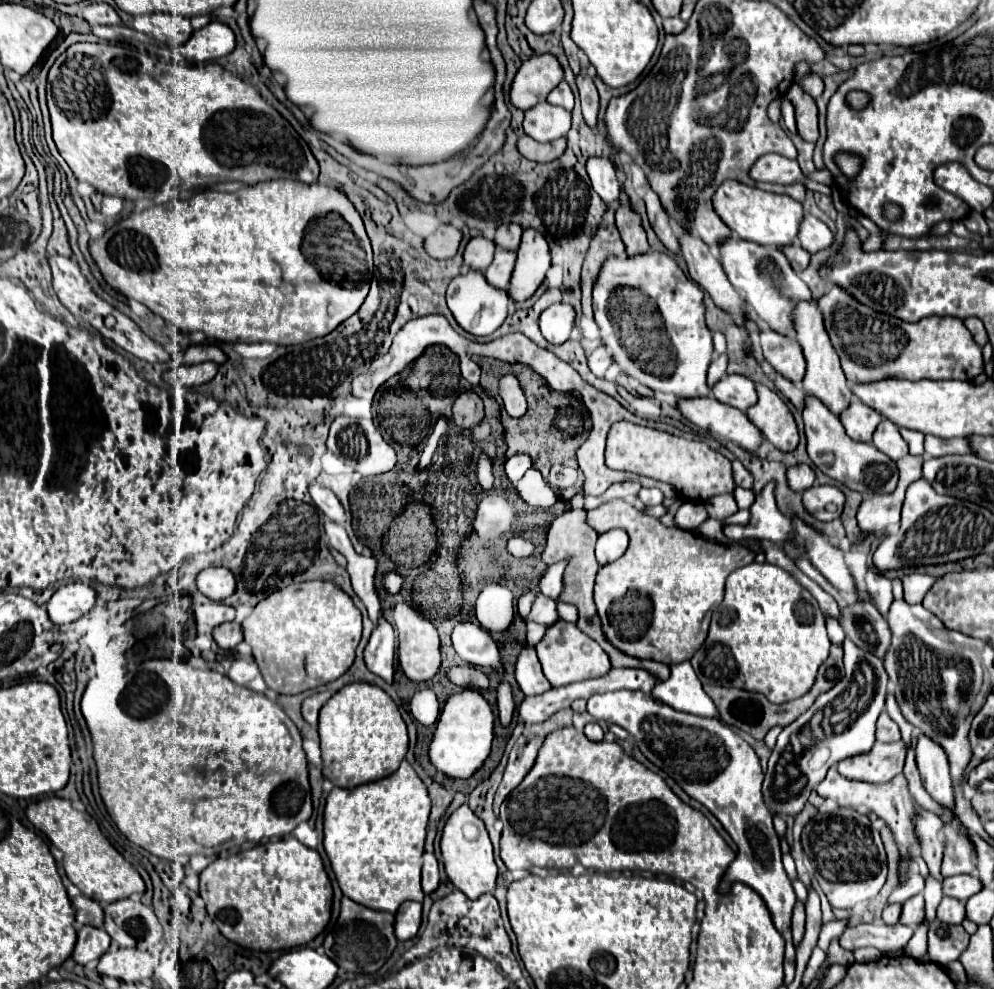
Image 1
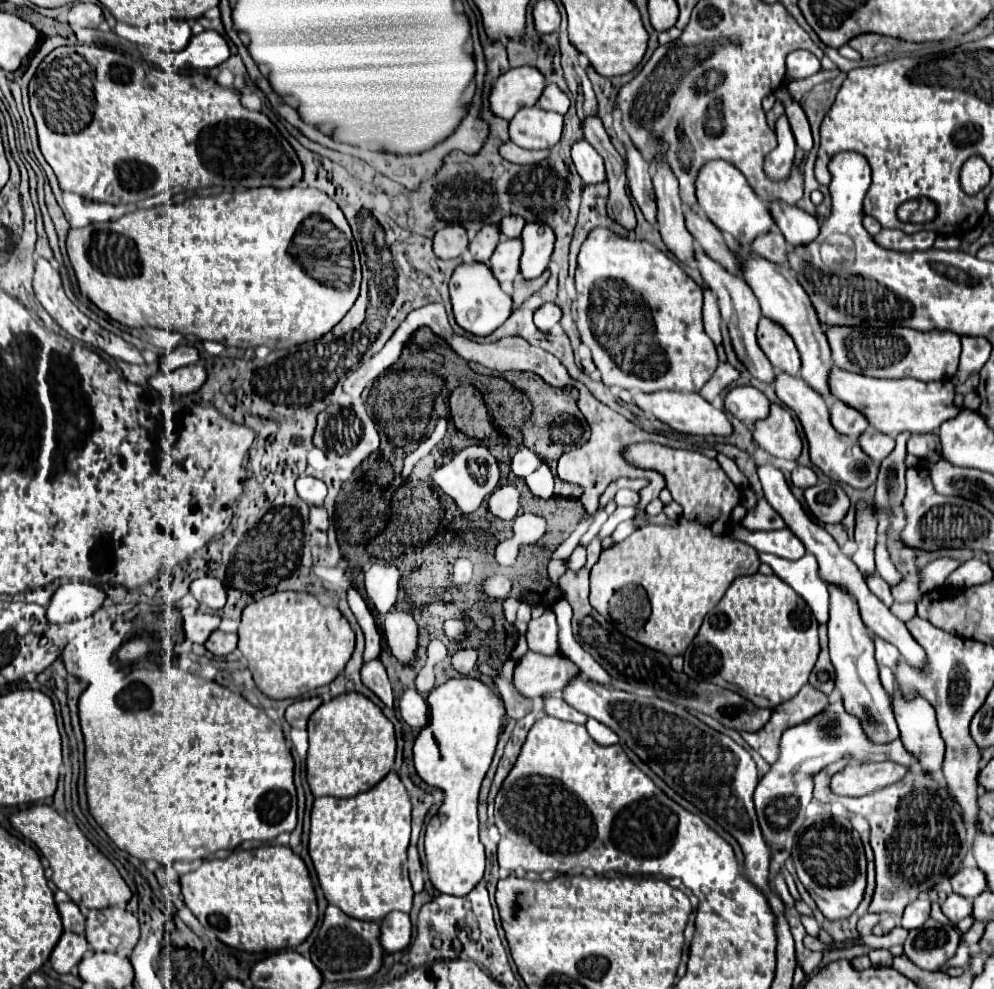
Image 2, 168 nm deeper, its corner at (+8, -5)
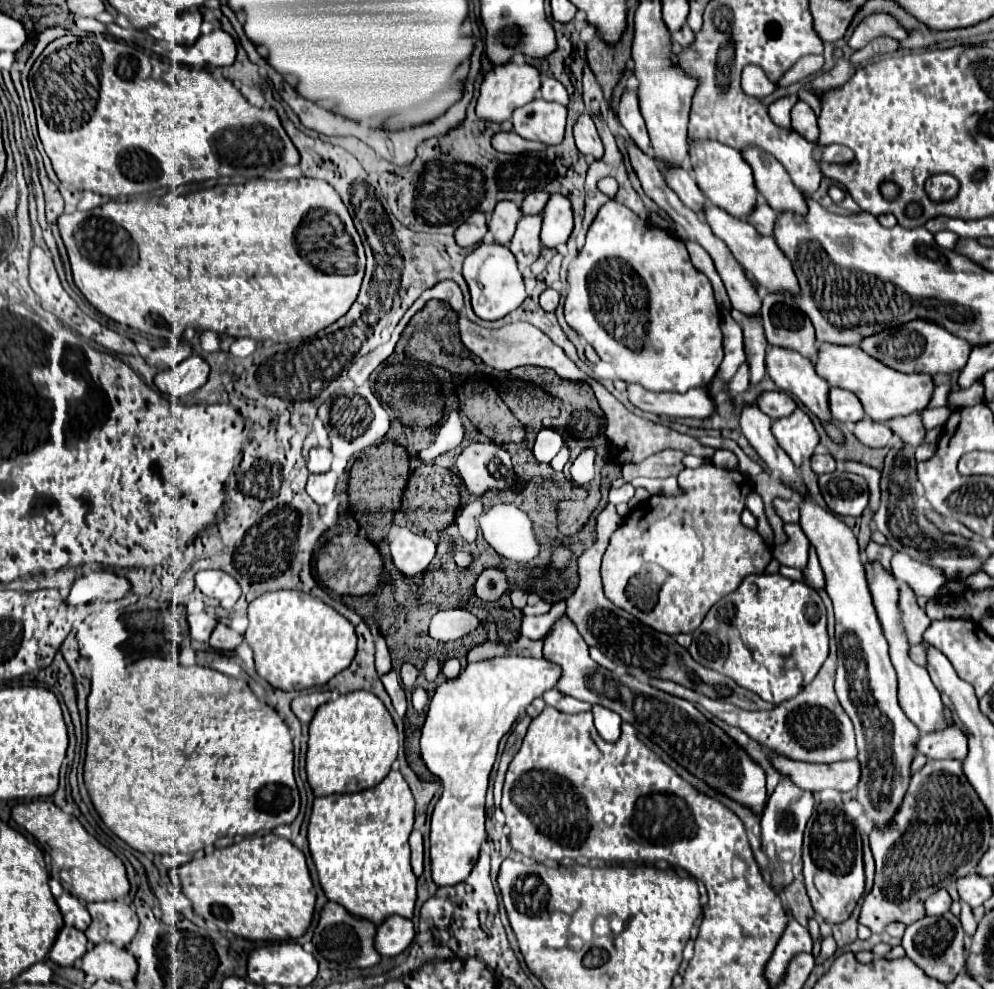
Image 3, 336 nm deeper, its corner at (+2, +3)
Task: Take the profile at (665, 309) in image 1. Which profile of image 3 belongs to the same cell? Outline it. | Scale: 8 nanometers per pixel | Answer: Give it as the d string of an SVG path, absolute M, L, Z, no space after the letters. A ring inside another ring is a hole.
M608 201L596 215L594 223L588 229L586 235L586 243L582 247L582 251L578 253L578 257L570 263L568 269L568 295L566 295L566 305L564 305L564 315L566 321L572 329L576 329L600 355L602 361L610 363L616 371L616 375L626 381L626 383L638 383L642 387L646 387L648 391L676 391L676 393L686 393L692 387L708 387L710 381L714 379L720 363L722 363L722 331L720 331L720 309L716 307L714 301L714 293L712 293L712 285L708 281L706 275L702 275L700 271L696 271L690 263L686 245L674 237L668 235L668 231L664 231L662 227L656 227L640 217L636 217L630 209L626 209L624 205L616 203L616 201Z

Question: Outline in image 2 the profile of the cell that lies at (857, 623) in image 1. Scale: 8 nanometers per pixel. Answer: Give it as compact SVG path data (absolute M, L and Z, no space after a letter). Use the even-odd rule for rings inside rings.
M874 637L876 643L876 661L878 665L886 665L890 669L894 669L900 661L900 653L894 645L888 645L886 641L880 641L880 637Z

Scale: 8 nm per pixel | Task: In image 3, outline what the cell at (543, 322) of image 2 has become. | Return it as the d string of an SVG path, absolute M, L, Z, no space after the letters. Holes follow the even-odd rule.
M546 289L546 291L540 295L540 305L542 305L544 311L554 313L556 307L558 307L558 291L554 291L554 289Z

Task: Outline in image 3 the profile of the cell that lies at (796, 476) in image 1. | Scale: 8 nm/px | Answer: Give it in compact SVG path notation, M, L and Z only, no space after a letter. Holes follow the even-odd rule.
M814 453L812 455L812 471L816 475L822 475L822 473L830 473L836 469L836 461L830 457L830 455L820 455L820 453Z

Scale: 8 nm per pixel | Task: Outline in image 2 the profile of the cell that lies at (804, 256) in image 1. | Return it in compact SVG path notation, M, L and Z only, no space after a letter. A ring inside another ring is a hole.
M772 227L768 233L756 237L752 243L750 243L750 249L760 253L760 257L768 257L770 261L776 261L776 263L786 263L786 251L788 251L788 245L780 233L778 227Z

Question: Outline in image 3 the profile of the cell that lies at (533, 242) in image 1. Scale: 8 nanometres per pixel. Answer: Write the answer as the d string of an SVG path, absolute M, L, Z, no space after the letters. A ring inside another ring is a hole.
M552 195L546 203L546 209L542 211L542 233L540 241L542 247L554 249L560 243L566 243L572 233L572 209L570 201L562 195Z

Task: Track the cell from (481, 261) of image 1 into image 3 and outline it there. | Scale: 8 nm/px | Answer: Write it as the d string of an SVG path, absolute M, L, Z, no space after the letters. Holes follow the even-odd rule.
M500 201L496 205L496 209L492 213L492 219L488 223L488 231L492 233L494 243L500 243L500 245L510 243L520 215L522 215L520 207L512 201Z

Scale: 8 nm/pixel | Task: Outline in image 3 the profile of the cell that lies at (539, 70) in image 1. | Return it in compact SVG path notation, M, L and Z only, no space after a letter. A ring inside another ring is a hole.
M506 63L506 65L496 65L490 73L484 75L482 87L480 87L480 97L476 105L476 115L488 121L506 121L512 117L512 111L530 103L540 89L540 71L534 65L528 63Z

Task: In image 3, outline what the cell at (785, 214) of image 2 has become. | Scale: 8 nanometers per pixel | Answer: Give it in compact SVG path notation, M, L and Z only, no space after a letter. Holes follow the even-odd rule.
M746 149L742 151L744 159L750 163L754 171L754 181L758 193L766 199L766 203L776 213L798 213L806 215L806 197L802 191L794 187L790 181L786 169L770 155L758 151L758 149Z

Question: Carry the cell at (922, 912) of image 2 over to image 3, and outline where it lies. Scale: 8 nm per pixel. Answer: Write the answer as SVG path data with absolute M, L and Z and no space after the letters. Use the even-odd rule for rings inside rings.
M940 889L938 893L932 893L932 895L924 901L926 915L942 915L942 913L946 913L946 911L950 909L950 903L952 903L950 895L948 895L944 889Z

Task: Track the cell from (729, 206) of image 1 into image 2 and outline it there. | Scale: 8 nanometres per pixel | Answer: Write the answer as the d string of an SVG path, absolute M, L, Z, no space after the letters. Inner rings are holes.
M714 159L704 163L696 177L696 199L700 209L706 213L706 217L724 233L732 235L740 245L750 245L752 239L758 235L764 235L770 227L774 227L772 215L768 205L752 191L746 177L740 169L730 165L728 161Z

